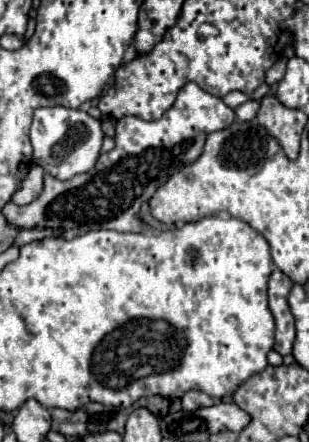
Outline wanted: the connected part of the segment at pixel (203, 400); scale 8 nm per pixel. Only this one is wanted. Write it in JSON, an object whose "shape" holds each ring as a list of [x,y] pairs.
{"shape":[[[187,391],[181,397],[181,401],[183,401],[183,409],[187,409],[187,411],[199,409],[199,407],[207,407],[207,405],[215,403],[215,399],[209,397],[207,393],[203,393],[203,391]]]}

